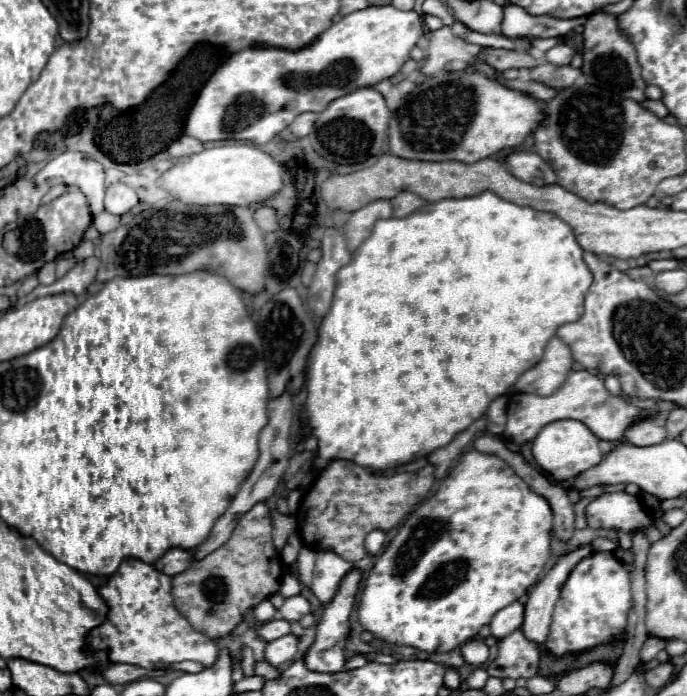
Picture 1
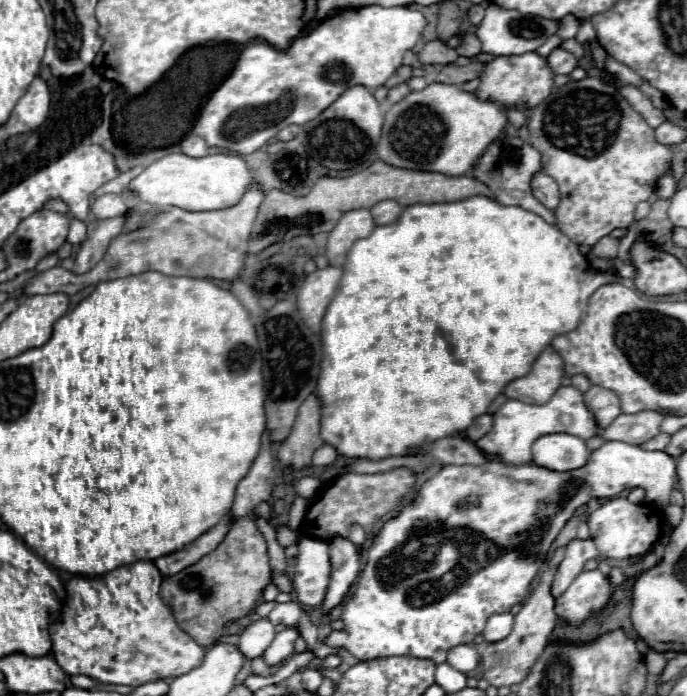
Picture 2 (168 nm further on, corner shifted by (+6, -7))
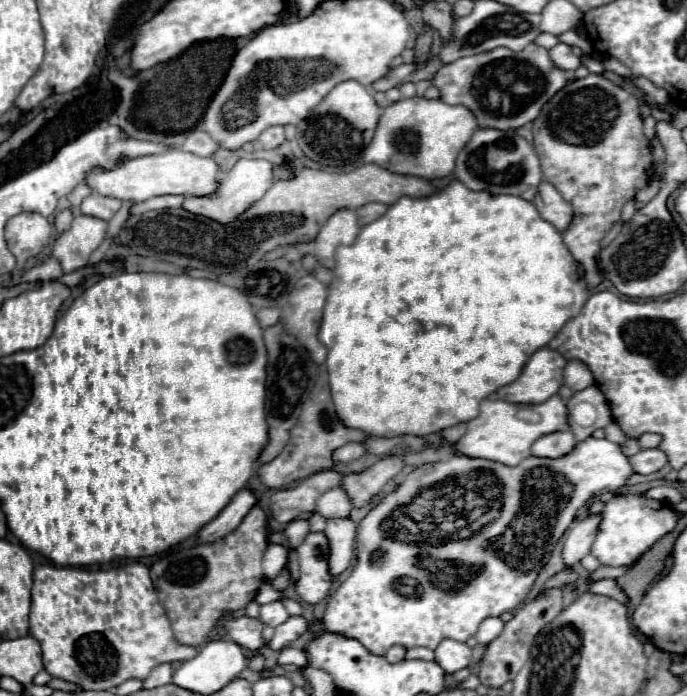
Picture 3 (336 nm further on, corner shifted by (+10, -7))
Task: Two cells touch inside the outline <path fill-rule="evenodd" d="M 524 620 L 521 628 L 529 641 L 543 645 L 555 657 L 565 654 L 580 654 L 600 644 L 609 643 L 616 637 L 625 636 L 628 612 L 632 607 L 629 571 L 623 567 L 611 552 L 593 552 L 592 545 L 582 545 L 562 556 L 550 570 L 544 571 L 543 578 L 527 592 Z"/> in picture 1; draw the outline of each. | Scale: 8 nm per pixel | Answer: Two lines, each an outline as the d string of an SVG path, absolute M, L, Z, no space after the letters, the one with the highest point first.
M582 545L576 550L562 556L550 570L544 571L543 578L527 592L524 620L521 628L529 641L543 645L548 638L552 614L564 582L576 565L592 555L592 545Z
M592 552L576 565L564 582L544 647L555 657L560 657L568 653L580 654L625 636L631 607L629 571L623 567L623 562L611 552Z

